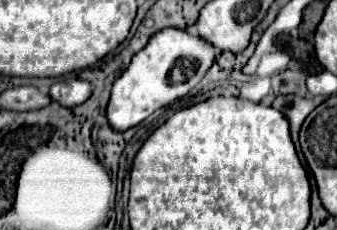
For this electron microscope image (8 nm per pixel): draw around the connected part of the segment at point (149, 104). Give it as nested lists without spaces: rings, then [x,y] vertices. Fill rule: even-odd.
[[[166,28],[164,32],[156,32],[152,40],[132,58],[132,64],[124,70],[124,74],[112,86],[112,96],[108,104],[108,122],[112,128],[124,132],[152,112],[170,102],[186,96],[206,74],[206,70],[214,64],[214,48],[196,32],[186,28]]]

